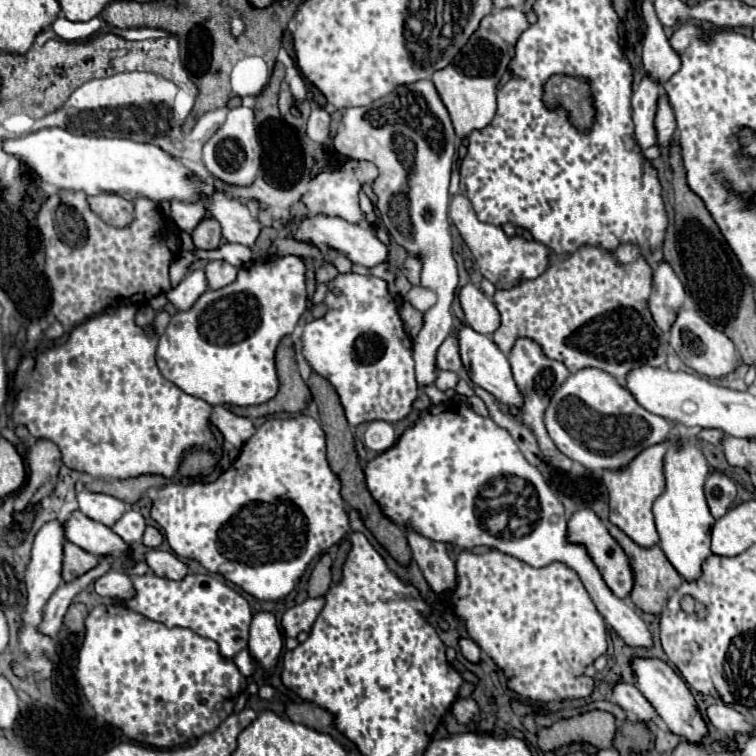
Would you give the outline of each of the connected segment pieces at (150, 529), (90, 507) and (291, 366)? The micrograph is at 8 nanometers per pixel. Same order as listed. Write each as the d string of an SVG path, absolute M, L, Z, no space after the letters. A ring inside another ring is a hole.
M146 526L146 532L144 532L144 544L146 544L148 548L158 548L160 542L162 542L160 530L154 528L154 526Z
M88 490L78 494L78 506L82 514L106 526L114 526L116 520L126 512L126 504L122 500L108 494L94 494Z
M286 336L280 340L278 350L276 350L276 370L280 378L280 388L276 398L260 404L260 406L228 406L232 412L248 418L258 418L258 416L268 416L276 412L300 412L308 406L312 400L308 386L300 378L296 360L294 360L294 344L292 338Z

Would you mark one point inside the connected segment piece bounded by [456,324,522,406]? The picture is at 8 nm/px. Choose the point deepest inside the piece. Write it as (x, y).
(487, 366)

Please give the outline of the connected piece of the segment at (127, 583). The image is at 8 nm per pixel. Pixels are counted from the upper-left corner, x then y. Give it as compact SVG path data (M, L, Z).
M110 570L102 578L96 580L96 592L100 596L108 596L114 600L130 600L136 594L136 590L132 586L132 578L124 572L116 572L116 570Z

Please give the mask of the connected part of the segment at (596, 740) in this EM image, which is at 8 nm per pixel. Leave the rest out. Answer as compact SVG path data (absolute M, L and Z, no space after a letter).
M592 710L582 716L558 720L550 728L538 732L538 748L542 752L554 752L570 742L586 742L596 748L612 748L616 732L616 720L612 714Z

